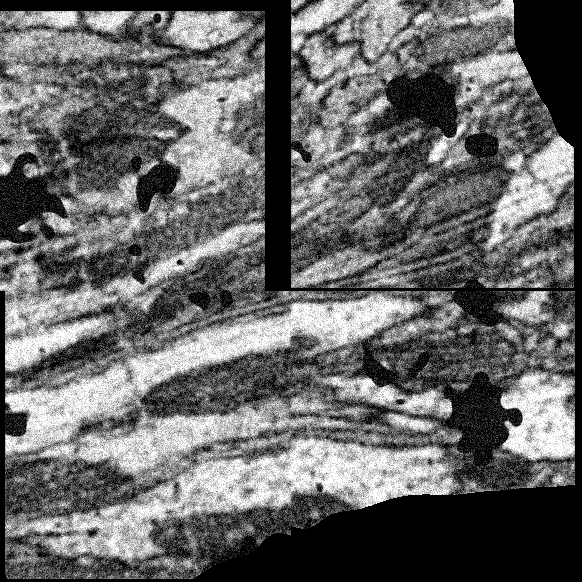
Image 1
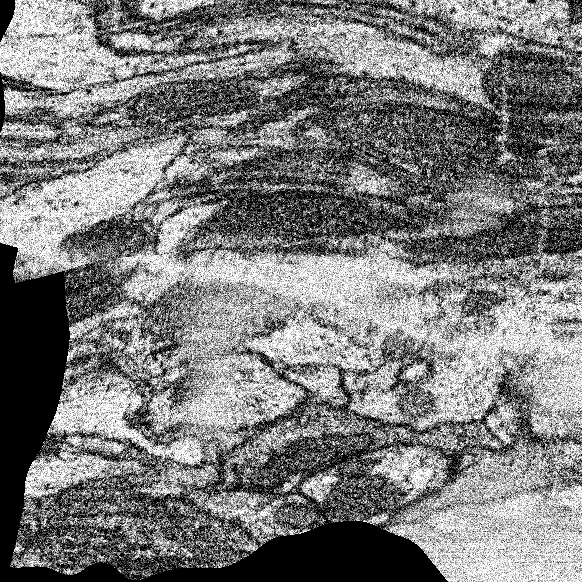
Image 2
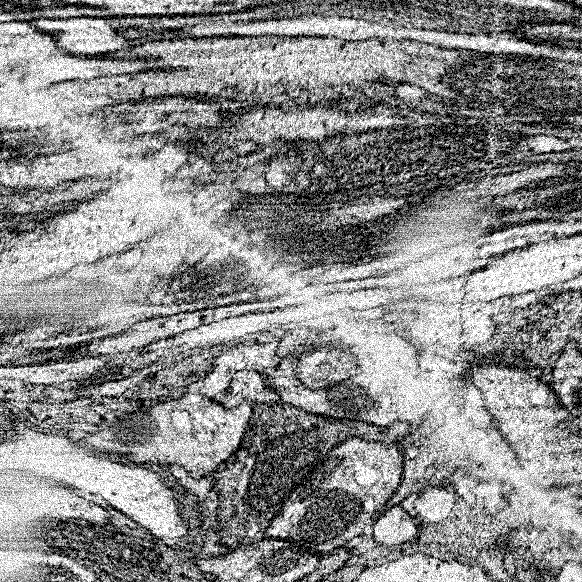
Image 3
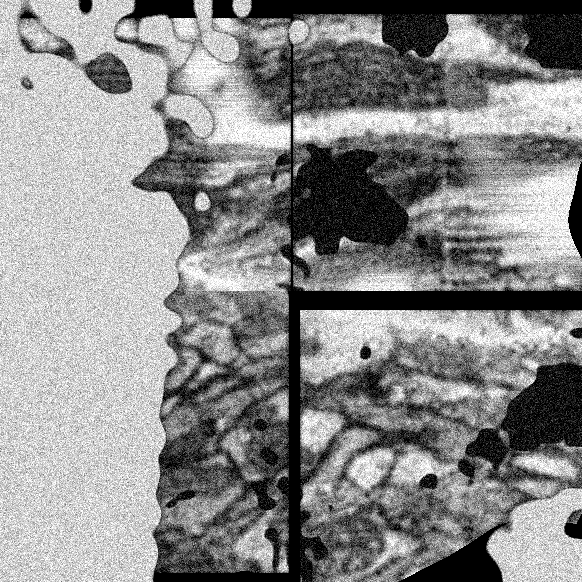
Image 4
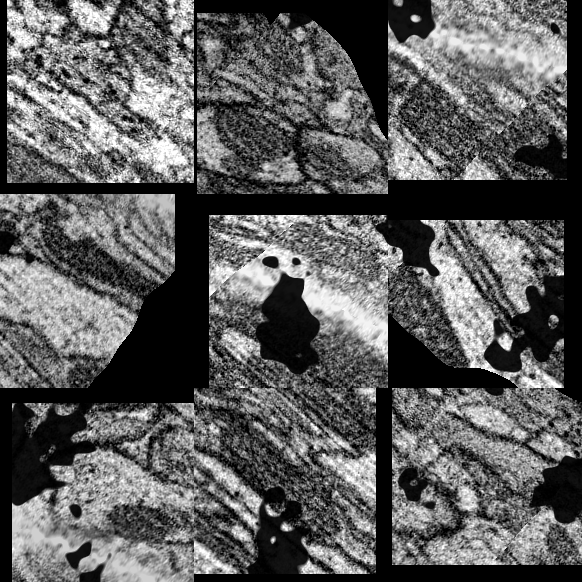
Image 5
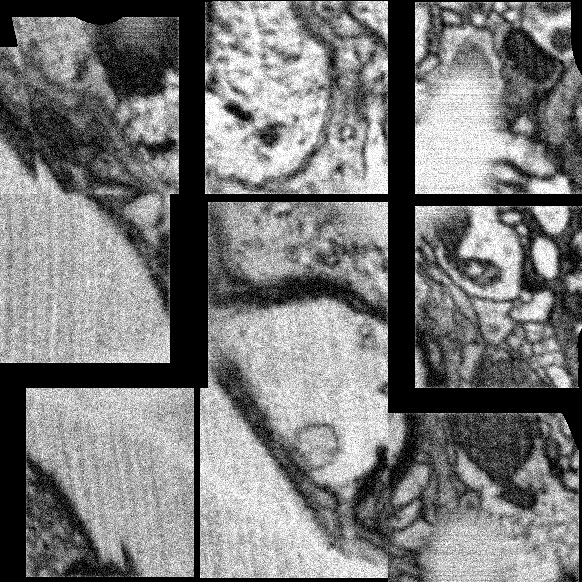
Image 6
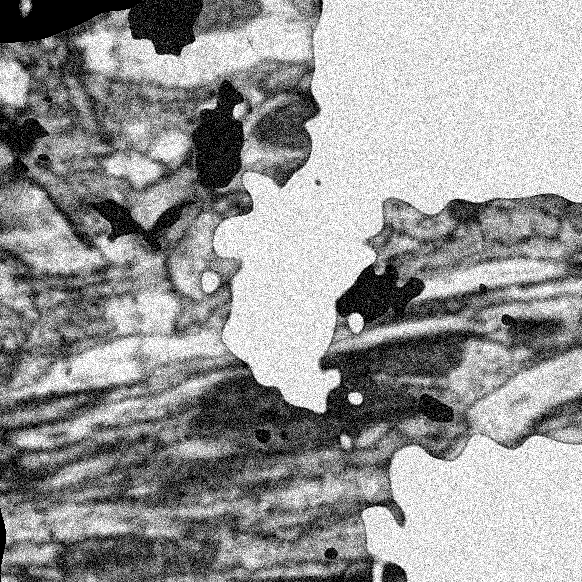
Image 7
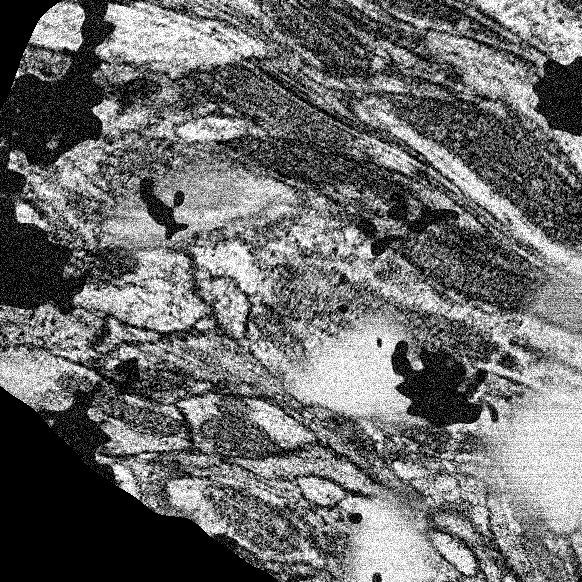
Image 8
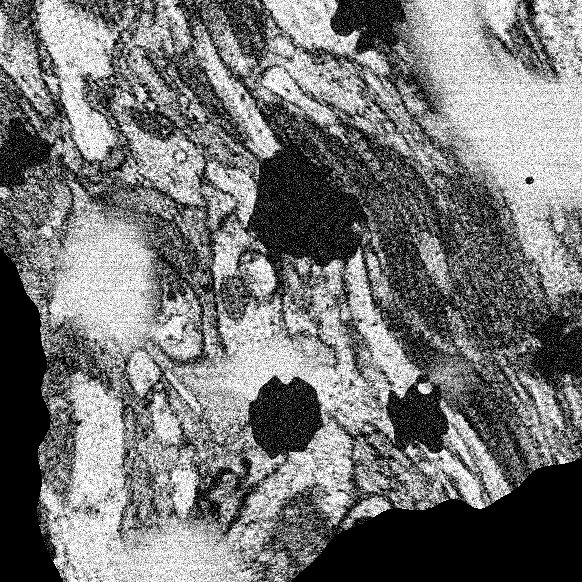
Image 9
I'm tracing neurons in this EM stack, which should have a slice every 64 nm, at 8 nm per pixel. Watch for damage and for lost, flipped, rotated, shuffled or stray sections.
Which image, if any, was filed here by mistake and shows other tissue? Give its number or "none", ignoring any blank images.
6

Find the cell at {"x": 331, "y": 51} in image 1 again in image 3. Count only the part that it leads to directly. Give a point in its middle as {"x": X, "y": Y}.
{"x": 251, "y": 385}

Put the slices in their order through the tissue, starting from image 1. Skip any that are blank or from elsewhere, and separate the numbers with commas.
1, 4, 8, 5, 2, 9, 3, 7

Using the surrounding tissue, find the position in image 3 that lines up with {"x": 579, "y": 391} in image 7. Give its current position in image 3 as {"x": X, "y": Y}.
{"x": 92, "y": 212}

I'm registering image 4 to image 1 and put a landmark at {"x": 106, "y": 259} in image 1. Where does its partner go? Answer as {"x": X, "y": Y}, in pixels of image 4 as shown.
{"x": 425, "y": 258}

